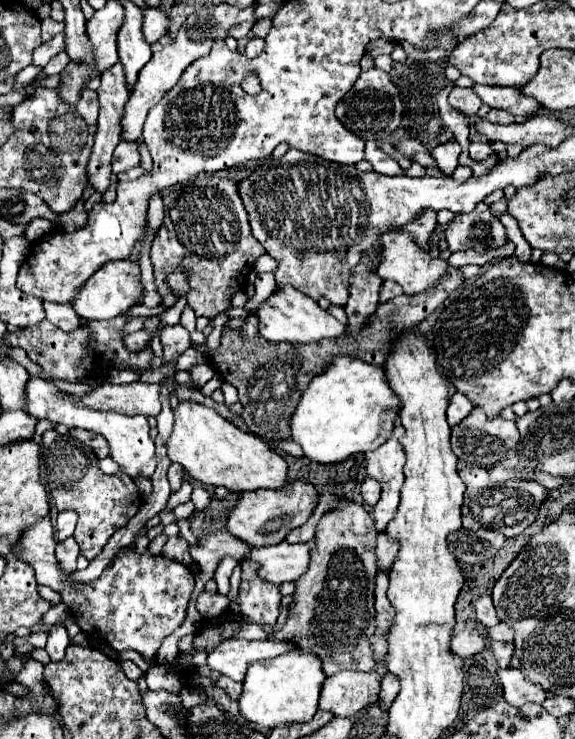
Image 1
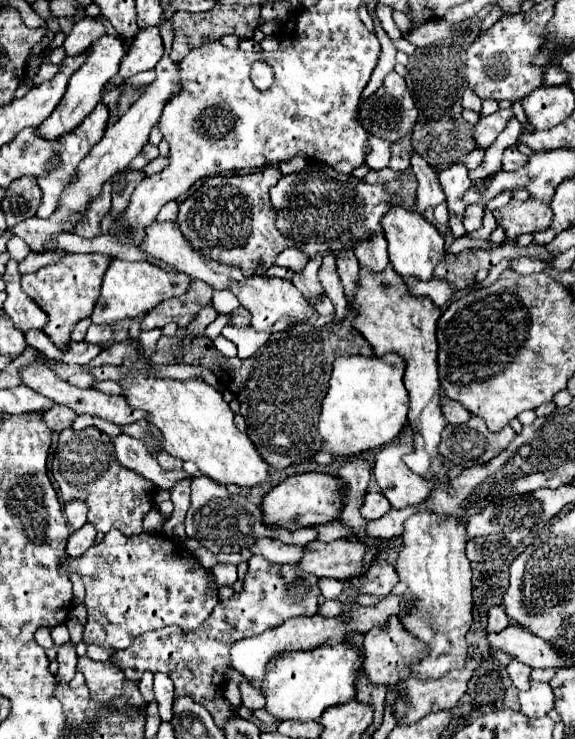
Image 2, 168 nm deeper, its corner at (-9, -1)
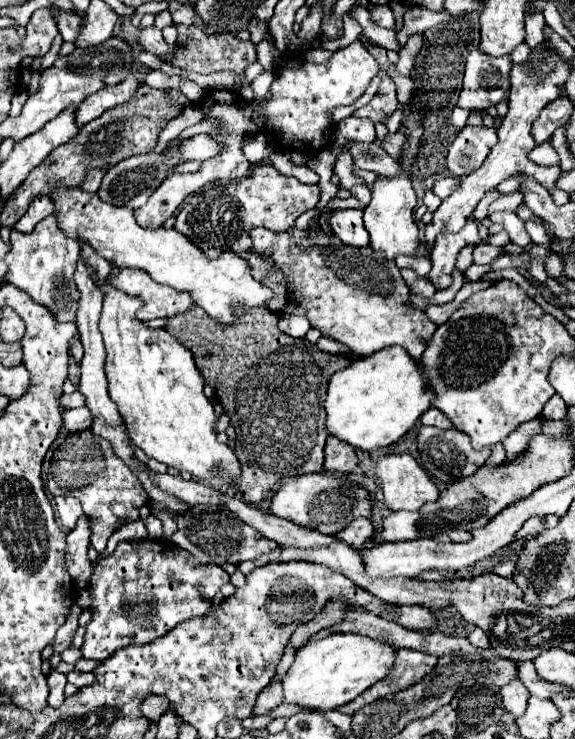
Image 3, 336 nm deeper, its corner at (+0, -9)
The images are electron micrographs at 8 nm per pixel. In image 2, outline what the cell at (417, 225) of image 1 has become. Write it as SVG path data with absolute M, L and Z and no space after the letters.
M411 152L411 168L413 168L417 182L419 182L415 208L419 212L423 212L427 206L437 206L437 204L444 203L446 196L439 180L437 180L437 172L417 152Z

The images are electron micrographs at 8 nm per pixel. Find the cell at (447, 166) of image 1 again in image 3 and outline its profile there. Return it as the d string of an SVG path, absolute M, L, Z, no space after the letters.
M468 221L466 225L458 233L444 232L442 236L438 236L438 240L434 242L432 248L432 270L428 280L440 290L440 288L448 288L452 284L450 272L456 266L456 256L458 252L472 244L476 246L480 242L478 228L474 221Z

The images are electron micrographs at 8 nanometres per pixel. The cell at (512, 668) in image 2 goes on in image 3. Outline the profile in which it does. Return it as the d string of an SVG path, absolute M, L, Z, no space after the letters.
M514 678L510 684L506 684L502 688L502 700L504 700L504 708L508 712L512 712L514 716L520 716L526 710L526 700L528 700L528 690L524 688L524 684Z

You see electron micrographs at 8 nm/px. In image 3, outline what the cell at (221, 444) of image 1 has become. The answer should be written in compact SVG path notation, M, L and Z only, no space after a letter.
M108 284L102 288L106 296L100 332L106 348L108 394L118 406L128 436L146 456L166 466L186 470L200 480L214 478L220 490L228 490L242 474L240 464L234 450L228 444L220 444L216 438L216 410L202 392L204 380L194 364L192 352L176 342L164 328L152 330L134 318L136 310L142 306L140 298Z

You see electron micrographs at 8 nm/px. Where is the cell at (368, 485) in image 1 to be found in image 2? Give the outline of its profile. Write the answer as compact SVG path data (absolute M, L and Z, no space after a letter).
M369 492L369 494L365 494L363 508L361 508L361 516L363 516L365 520L377 520L377 518L381 518L389 508L391 508L391 504L389 504L389 500L387 500L381 492Z

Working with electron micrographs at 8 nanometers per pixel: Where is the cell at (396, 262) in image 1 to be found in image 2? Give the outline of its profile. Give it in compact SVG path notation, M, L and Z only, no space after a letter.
M395 206L391 208L383 218L381 226L385 230L387 238L387 250L389 250L389 260L401 276L417 276L421 280L429 280L433 276L435 266L443 260L445 250L443 250L443 238L437 232L435 226L431 226L421 214L407 210L405 206Z

